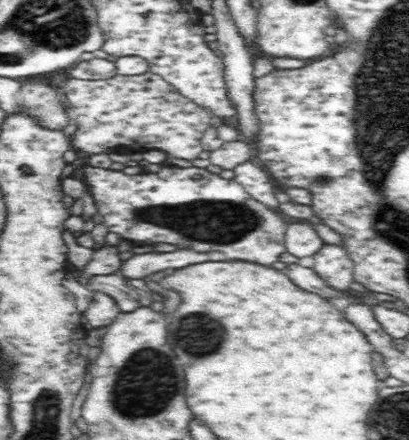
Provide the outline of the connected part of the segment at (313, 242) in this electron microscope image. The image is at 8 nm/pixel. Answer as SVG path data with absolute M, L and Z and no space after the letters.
M300 222L287 226L285 245L287 252L295 257L311 257L325 247L325 242L319 236L317 226Z

